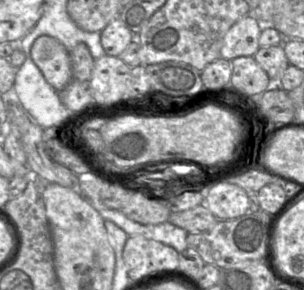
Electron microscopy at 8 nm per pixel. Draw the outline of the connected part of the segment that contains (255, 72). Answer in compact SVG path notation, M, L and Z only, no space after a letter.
M240 56L231 60L230 85L249 96L260 96L268 89L270 78L254 56Z

